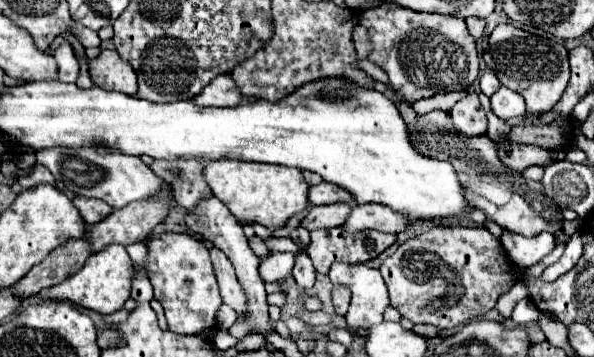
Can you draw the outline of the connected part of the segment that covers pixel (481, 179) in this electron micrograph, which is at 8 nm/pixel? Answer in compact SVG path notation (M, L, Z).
M433 110L425 116L417 116L417 122L411 128L411 140L425 156L435 156L439 160L451 160L455 170L459 172L459 180L467 184L467 200L477 210L483 210L485 216L497 222L501 228L523 234L537 236L541 232L551 232L553 236L563 230L563 210L547 200L543 194L541 182L525 180L521 174L511 172L497 156L497 144L489 136L477 136L475 140L463 140L455 128L451 128L451 120L447 112Z

